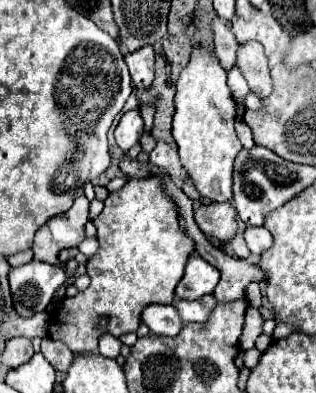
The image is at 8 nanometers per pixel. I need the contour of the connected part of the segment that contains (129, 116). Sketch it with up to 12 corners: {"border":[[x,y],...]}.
{"border":[[139,110],[125,112],[115,128],[117,146],[127,152],[143,136]]}

